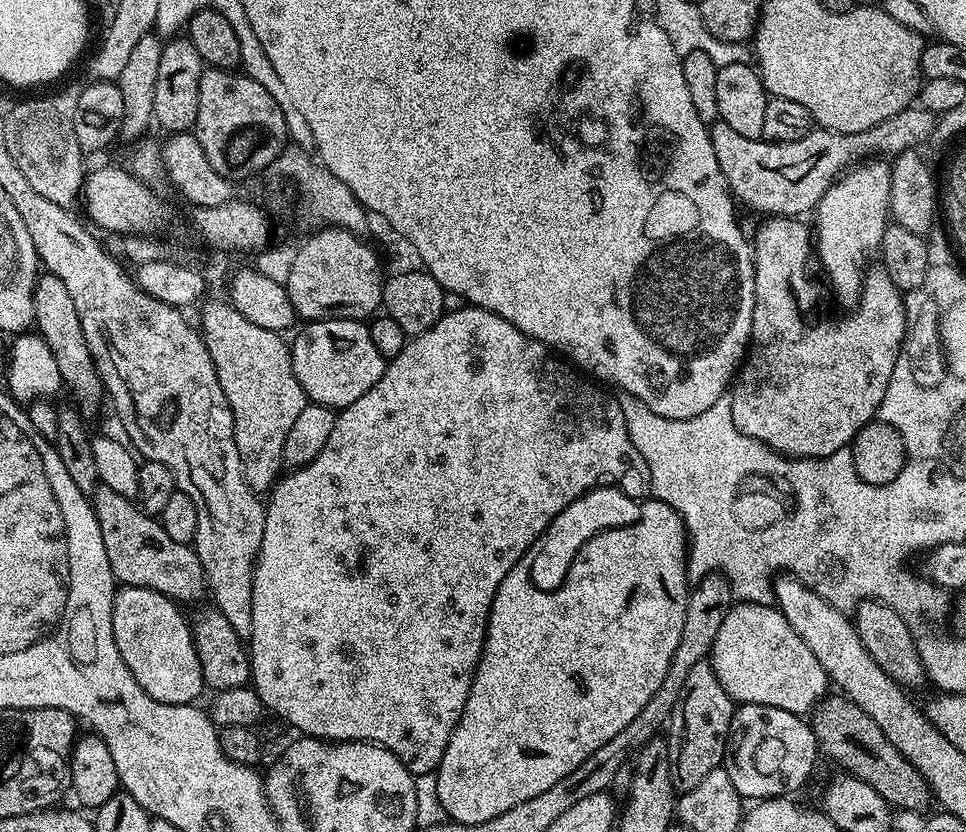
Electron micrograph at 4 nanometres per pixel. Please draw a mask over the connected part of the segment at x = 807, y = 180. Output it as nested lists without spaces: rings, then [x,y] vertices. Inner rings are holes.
[[[909,106],[898,110],[898,114],[890,114],[890,118],[886,118],[882,122],[878,122],[878,126],[874,126],[870,130],[865,132],[855,132],[854,134],[846,134],[844,132],[830,132],[826,128],[817,127],[815,130],[810,131],[804,135],[800,140],[795,140],[794,142],[786,142],[785,144],[772,144],[766,139],[751,140],[750,138],[742,138],[742,134],[738,134],[735,130],[730,130],[730,126],[721,124],[719,122],[713,123],[711,125],[710,131],[712,134],[712,145],[714,146],[714,158],[718,158],[718,166],[722,170],[722,174],[726,178],[728,183],[728,190],[732,193],[733,197],[737,201],[740,200],[748,208],[753,208],[756,212],[765,212],[763,215],[765,217],[771,218],[774,216],[790,216],[793,218],[803,217],[805,214],[803,212],[811,213],[815,209],[816,204],[822,198],[822,194],[826,194],[826,190],[830,187],[833,182],[836,181],[837,176],[848,171],[849,168],[853,167],[857,162],[863,161],[865,158],[875,157],[877,154],[884,154],[880,152],[889,152],[889,154],[895,154],[898,152],[906,152],[909,150],[919,149],[921,146],[919,144],[929,143],[932,140],[932,132],[936,129],[936,122],[938,116],[935,112],[928,112],[926,109],[919,106]]]

